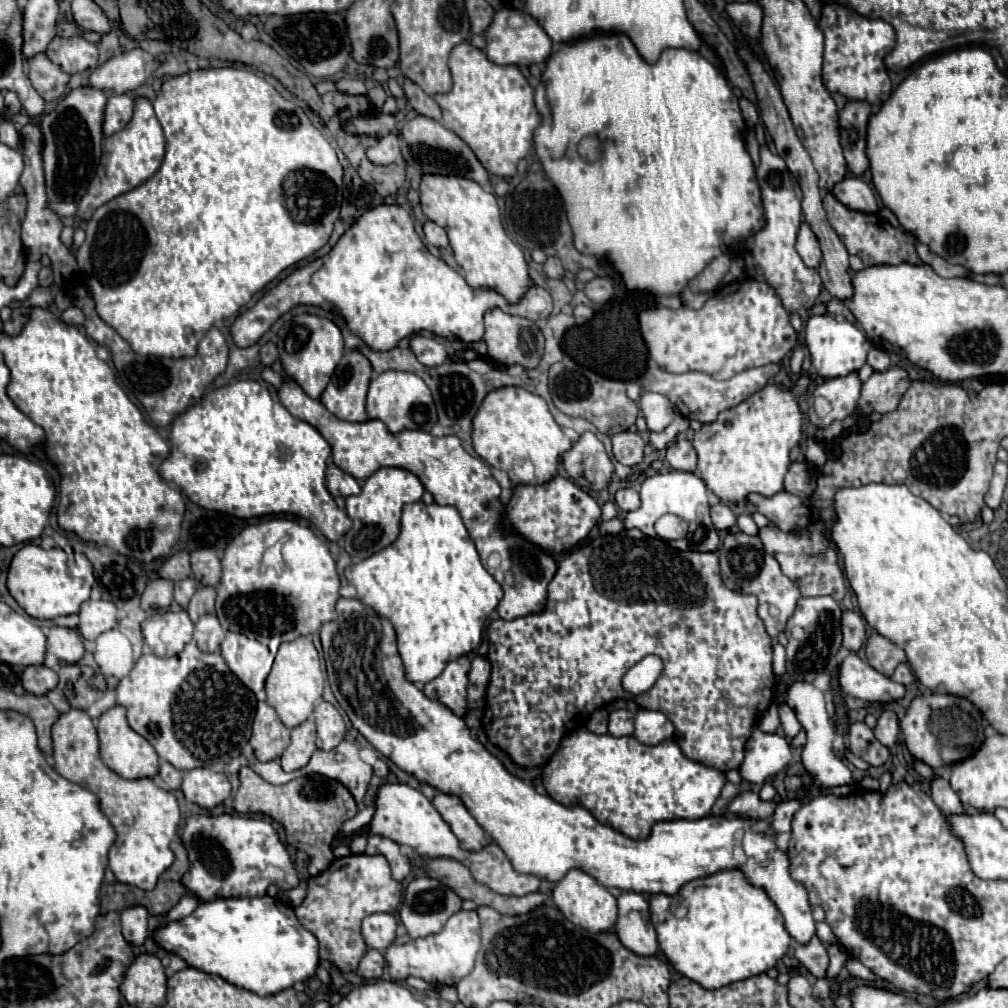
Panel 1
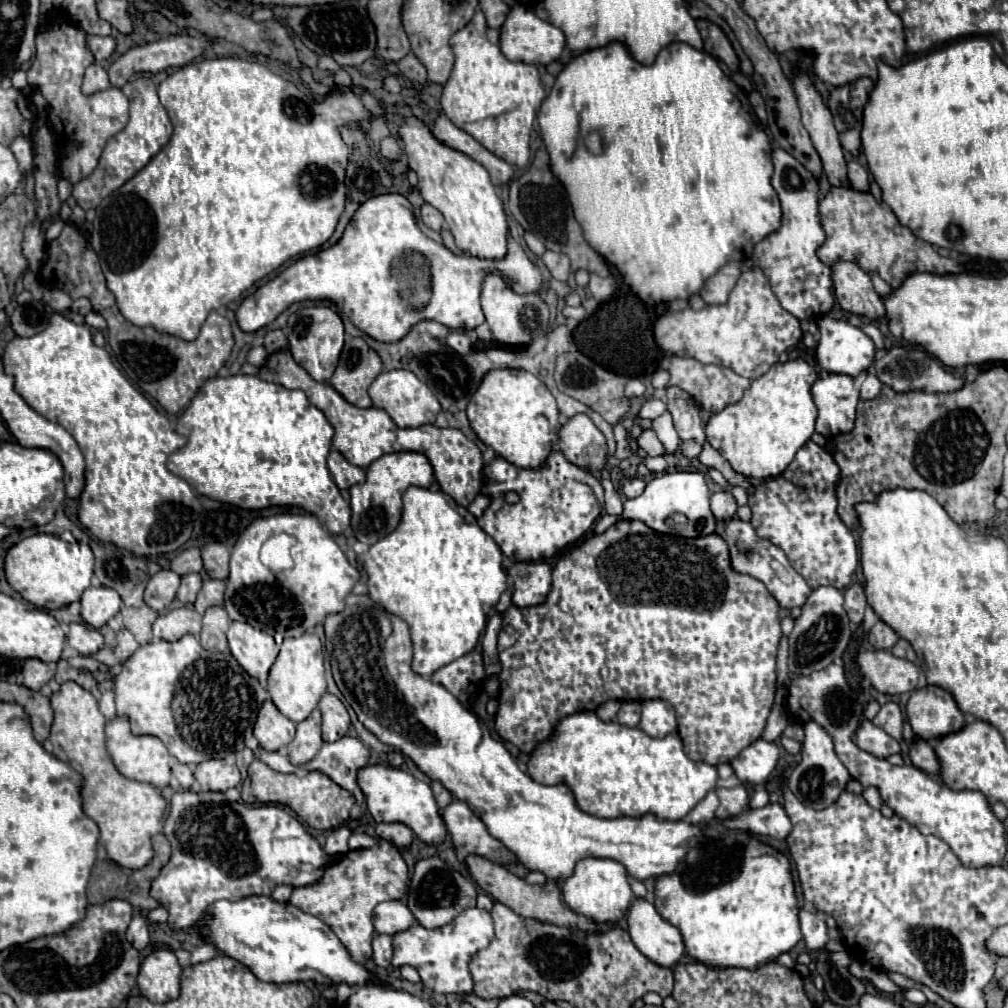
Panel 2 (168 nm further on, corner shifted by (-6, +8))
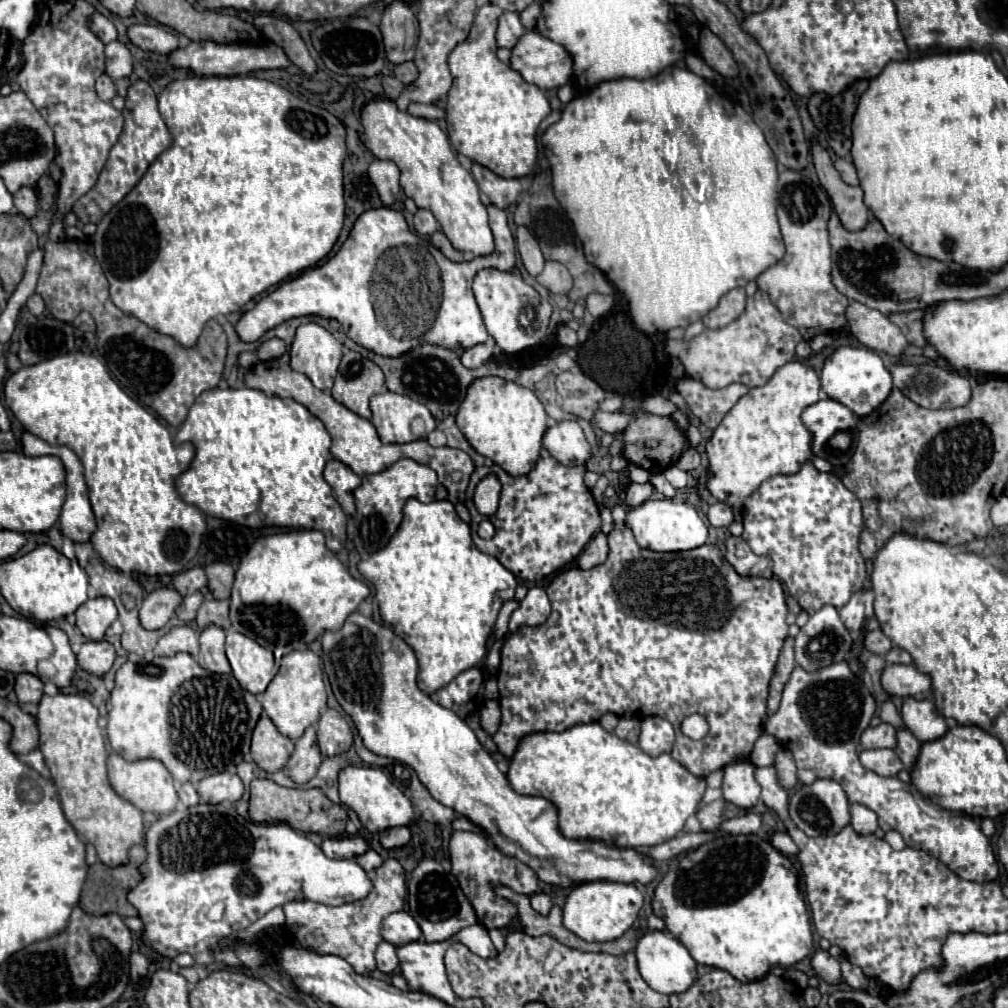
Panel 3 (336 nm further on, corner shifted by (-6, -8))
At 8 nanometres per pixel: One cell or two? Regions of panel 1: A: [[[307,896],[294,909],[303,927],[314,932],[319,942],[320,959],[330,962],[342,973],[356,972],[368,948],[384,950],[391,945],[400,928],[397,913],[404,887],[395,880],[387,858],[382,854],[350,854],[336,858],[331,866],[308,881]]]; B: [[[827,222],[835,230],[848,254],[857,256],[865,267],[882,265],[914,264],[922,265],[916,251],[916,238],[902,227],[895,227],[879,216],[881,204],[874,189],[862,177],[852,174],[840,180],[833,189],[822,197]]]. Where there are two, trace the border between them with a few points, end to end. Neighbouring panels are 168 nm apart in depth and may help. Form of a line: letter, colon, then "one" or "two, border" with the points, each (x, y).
A: two, border (396, 914), (380, 911), (369, 914), (362, 921), (361, 935), (368, 947)
B: two, border (830, 190), (841, 202), (851, 209), (877, 213)

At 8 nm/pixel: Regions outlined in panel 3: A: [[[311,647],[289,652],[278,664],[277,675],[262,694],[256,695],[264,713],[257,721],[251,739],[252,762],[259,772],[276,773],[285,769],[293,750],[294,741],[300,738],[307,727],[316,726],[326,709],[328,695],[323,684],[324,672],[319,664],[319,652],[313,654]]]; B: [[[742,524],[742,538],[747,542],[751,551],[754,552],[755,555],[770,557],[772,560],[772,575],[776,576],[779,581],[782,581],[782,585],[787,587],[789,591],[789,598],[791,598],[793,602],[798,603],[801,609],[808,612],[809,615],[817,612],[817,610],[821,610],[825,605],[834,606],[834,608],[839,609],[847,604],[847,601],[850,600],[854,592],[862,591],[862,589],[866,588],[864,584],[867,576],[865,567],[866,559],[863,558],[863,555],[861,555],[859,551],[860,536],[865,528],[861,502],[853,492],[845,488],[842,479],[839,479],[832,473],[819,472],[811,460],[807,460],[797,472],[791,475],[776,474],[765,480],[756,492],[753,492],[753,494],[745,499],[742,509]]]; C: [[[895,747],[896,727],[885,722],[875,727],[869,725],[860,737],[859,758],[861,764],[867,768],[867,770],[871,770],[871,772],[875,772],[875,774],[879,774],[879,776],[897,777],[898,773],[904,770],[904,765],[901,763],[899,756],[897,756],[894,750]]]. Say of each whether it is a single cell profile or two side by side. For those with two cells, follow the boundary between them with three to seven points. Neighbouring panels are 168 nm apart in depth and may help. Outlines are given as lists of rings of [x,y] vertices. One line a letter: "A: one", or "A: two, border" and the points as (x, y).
A: two, border (264, 712), (281, 733), (294, 740)
B: one
C: two, border (893, 749), (884, 747), (862, 748), (859, 750)

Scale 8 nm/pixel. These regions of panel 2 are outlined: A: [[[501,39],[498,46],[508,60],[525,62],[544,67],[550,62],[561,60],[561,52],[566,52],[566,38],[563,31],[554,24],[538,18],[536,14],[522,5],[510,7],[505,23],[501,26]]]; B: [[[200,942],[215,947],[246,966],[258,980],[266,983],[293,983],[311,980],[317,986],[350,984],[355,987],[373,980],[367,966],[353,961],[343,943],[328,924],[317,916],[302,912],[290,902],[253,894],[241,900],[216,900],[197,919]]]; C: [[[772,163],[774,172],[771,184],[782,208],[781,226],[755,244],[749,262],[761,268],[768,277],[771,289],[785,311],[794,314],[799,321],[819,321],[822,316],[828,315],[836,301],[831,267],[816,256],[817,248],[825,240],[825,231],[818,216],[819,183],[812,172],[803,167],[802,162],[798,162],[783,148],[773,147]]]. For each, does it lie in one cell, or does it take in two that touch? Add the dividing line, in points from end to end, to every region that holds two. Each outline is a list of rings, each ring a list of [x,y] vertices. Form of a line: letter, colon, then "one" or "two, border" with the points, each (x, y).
A: one
B: one
C: one

